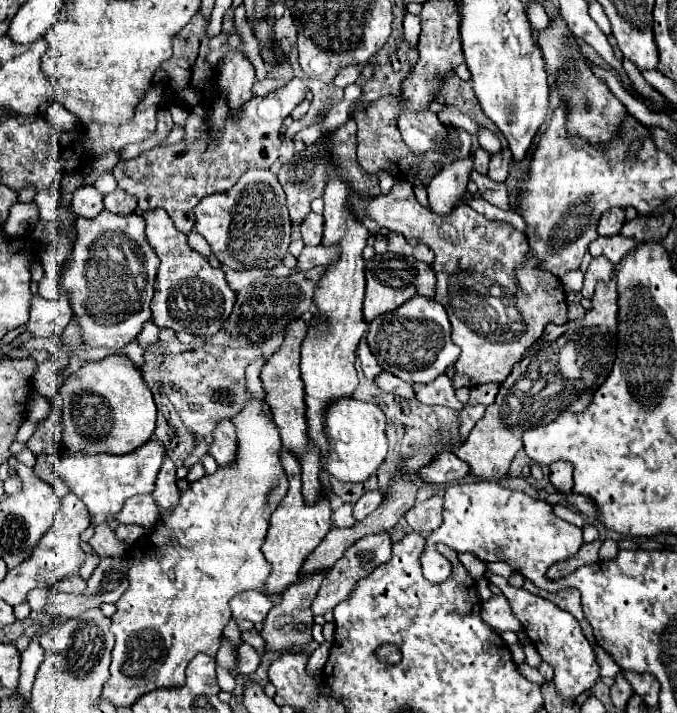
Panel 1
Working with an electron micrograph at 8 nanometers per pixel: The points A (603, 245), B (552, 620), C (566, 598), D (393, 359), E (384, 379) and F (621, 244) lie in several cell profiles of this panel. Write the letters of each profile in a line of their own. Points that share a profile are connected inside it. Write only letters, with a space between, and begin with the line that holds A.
A F
B
C
D
E

